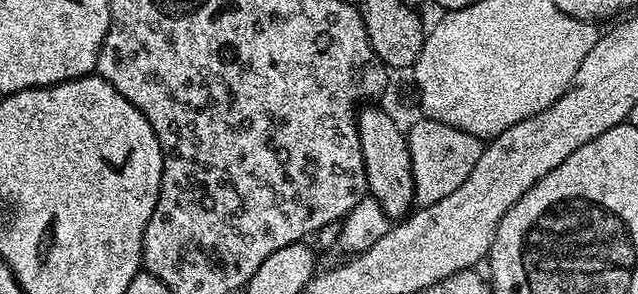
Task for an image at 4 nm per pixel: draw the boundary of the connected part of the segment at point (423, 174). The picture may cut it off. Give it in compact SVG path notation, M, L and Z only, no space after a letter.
M421 117L407 129L409 158L412 160L414 197L419 207L431 206L454 192L468 178L485 150L483 139L455 126Z

